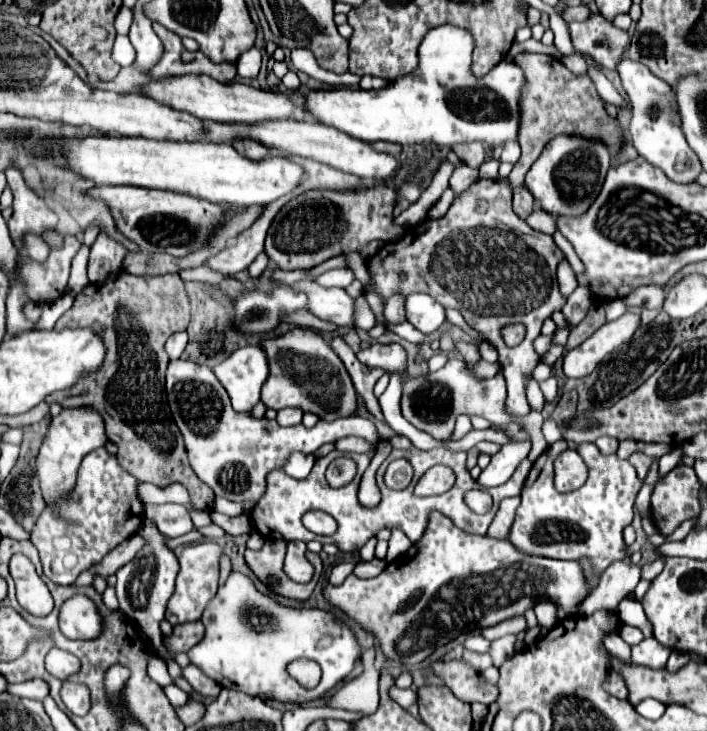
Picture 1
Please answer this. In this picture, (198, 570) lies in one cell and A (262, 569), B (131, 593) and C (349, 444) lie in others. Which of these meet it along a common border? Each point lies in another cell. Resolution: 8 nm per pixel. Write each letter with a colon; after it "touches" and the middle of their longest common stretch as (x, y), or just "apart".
A: apart
B: touches (174, 584)
C: apart

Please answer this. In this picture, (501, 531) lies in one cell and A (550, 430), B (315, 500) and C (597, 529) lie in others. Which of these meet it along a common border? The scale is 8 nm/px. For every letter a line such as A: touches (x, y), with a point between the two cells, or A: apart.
A: apart
B: touches (498, 508)
C: touches (514, 516)

